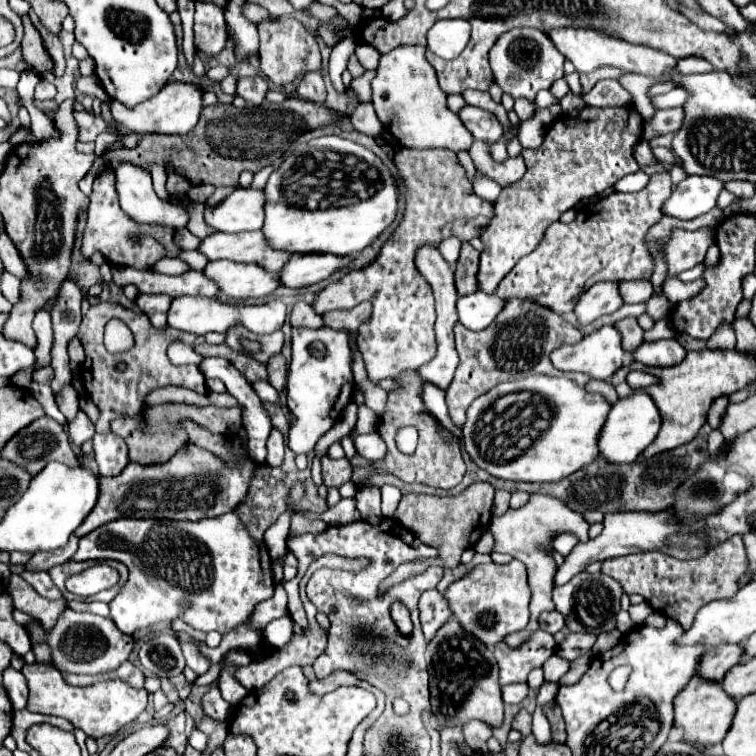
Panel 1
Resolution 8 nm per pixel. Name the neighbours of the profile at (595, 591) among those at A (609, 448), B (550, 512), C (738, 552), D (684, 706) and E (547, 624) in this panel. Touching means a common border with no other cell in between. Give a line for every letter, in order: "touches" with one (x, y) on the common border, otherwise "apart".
A: apart
B: touches (552, 599)
C: touches (614, 580)
D: apart
E: touches (561, 615)

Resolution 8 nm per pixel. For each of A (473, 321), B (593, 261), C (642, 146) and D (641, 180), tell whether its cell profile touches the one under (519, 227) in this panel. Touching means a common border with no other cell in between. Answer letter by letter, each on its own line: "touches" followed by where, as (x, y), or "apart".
A: touches (487, 292)
B: touches (524, 256)
C: touches (633, 154)
D: touches (625, 176)

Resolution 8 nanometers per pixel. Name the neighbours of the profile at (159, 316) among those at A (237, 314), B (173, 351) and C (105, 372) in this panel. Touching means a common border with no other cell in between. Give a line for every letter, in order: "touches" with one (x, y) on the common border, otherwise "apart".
A: touches (168, 310)
B: apart
C: touches (151, 320)

